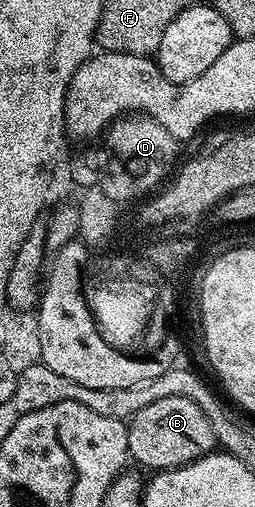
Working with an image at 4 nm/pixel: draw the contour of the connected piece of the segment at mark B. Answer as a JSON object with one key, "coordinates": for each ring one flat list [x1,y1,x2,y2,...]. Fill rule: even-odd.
{"coordinates":[[164,397,147,403,128,422,129,455,149,471,177,469,199,460,218,448,217,436,203,411,186,397]]}

